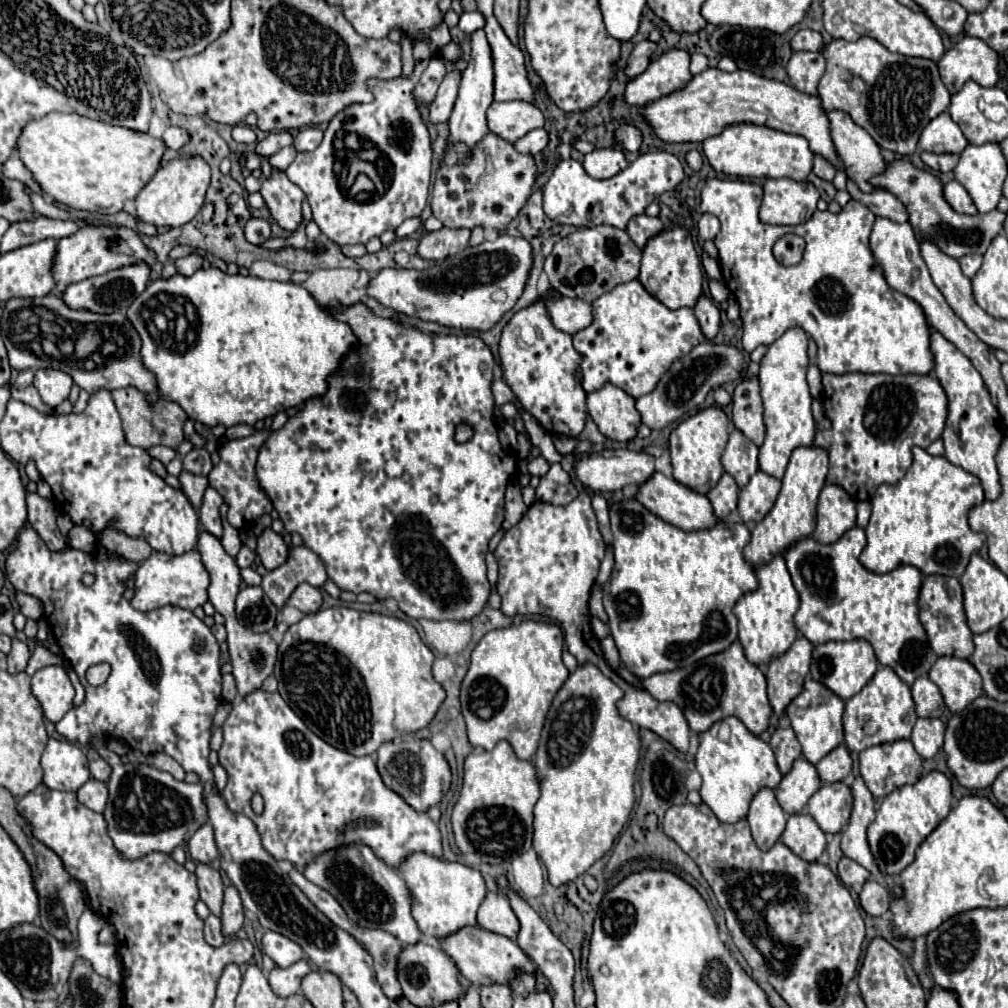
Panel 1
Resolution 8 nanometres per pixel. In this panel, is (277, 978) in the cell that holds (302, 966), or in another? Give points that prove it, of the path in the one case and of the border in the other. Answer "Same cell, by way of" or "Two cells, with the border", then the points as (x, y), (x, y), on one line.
Same cell, by way of (289, 972)

